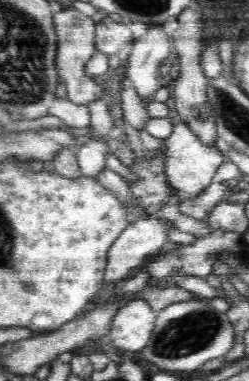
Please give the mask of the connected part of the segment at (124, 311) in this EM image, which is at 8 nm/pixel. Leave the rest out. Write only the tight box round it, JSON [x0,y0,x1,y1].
[108,299,156,351]

